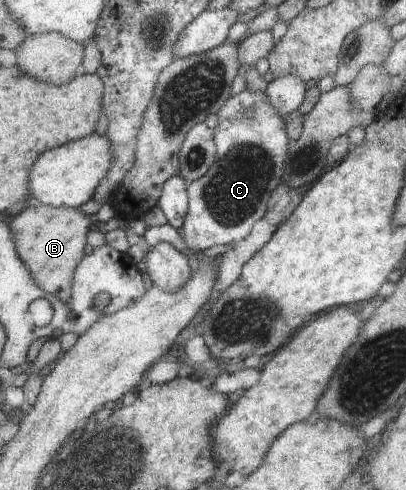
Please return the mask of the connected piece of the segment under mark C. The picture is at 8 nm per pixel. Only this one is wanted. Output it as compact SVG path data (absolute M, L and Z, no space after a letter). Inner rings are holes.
M239 91L229 98L225 107L217 114L218 120L214 127L217 157L213 167L197 181L188 182L190 208L180 233L167 225L145 229L142 236L148 247L152 248L159 243L171 243L181 253L193 252L202 256L205 249L213 245L235 245L243 241L252 232L253 226L264 217L268 209L268 200L280 182L284 169L285 157L288 155L291 143L285 133L284 118L272 105L263 91Z

